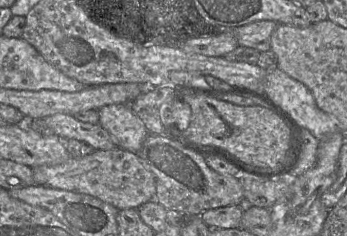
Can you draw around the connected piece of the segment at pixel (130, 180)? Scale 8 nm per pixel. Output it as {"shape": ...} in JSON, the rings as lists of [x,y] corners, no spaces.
{"shape":[[[121,148],[94,150],[82,158],[70,157],[59,165],[41,165],[31,168],[36,185],[87,194],[119,210],[138,209],[141,205],[155,200],[155,176],[136,152]]]}

